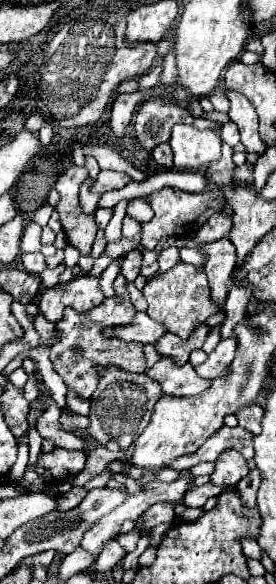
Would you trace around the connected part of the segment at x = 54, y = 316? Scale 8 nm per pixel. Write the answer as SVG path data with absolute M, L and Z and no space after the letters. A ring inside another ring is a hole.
M84 274L70 280L68 284L44 290L38 298L38 306L44 318L56 324L62 320L64 308L70 306L78 314L86 314L94 306L100 306L102 300L104 300L104 294L100 290L100 278Z

